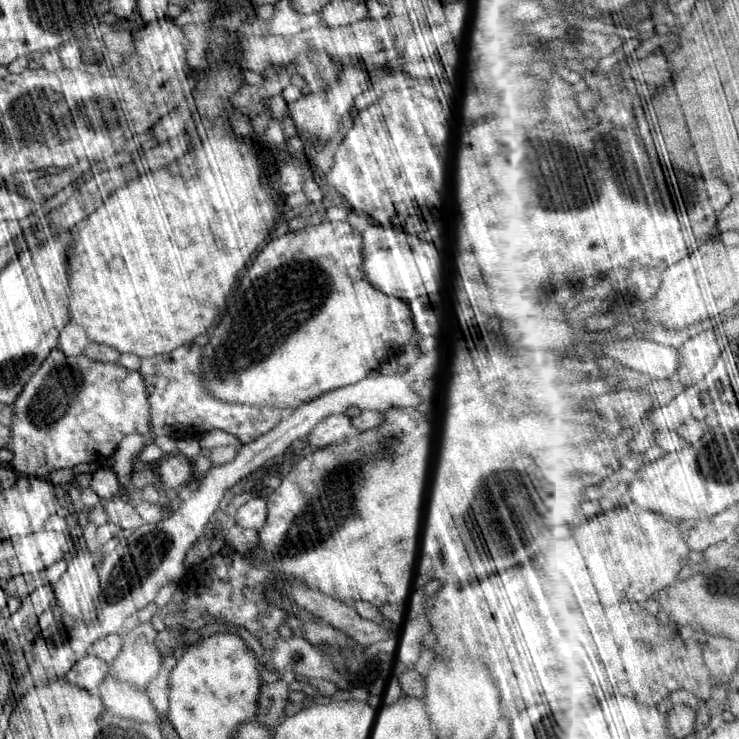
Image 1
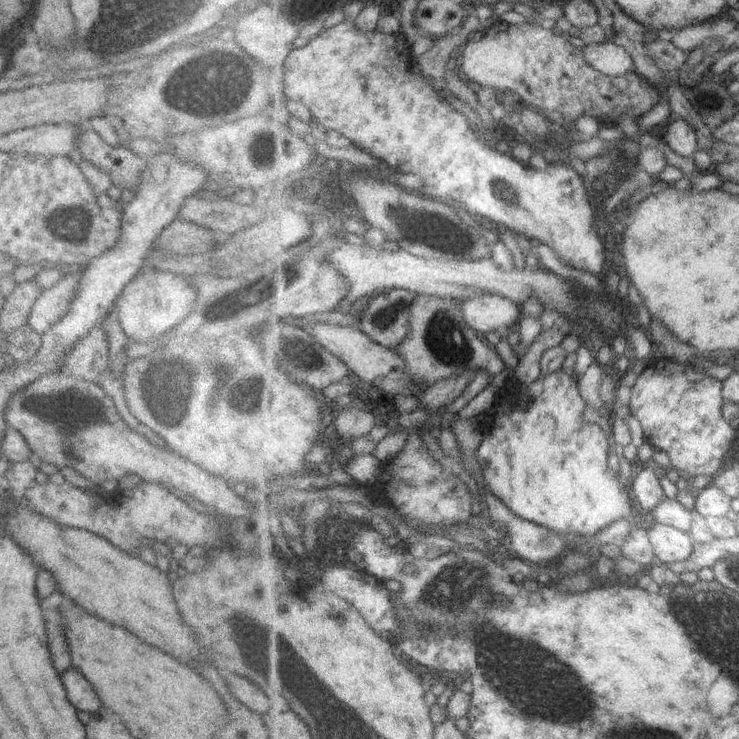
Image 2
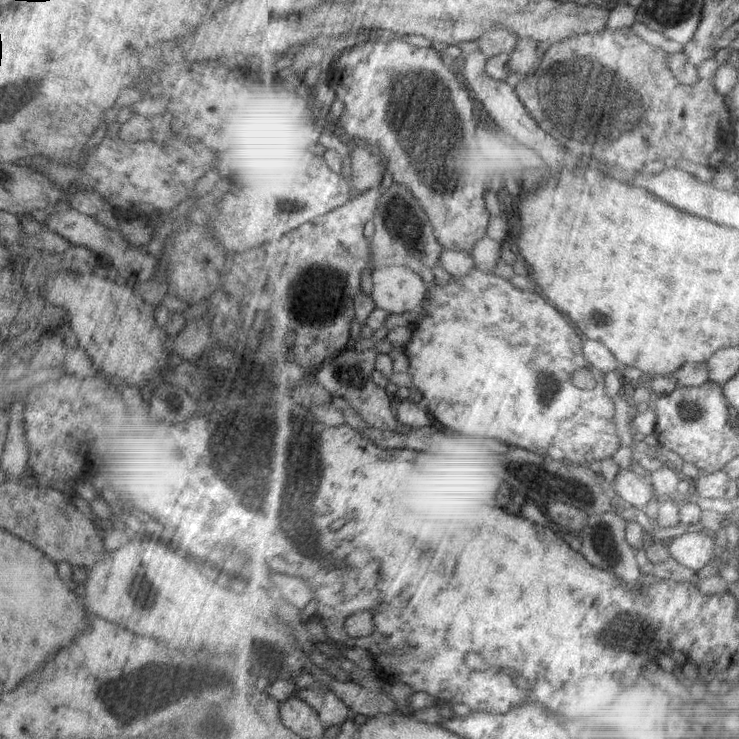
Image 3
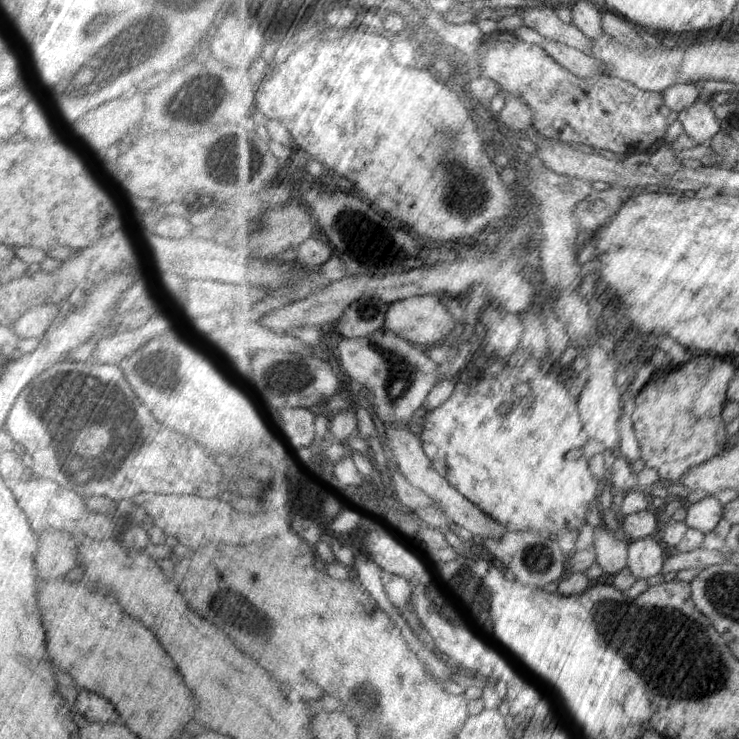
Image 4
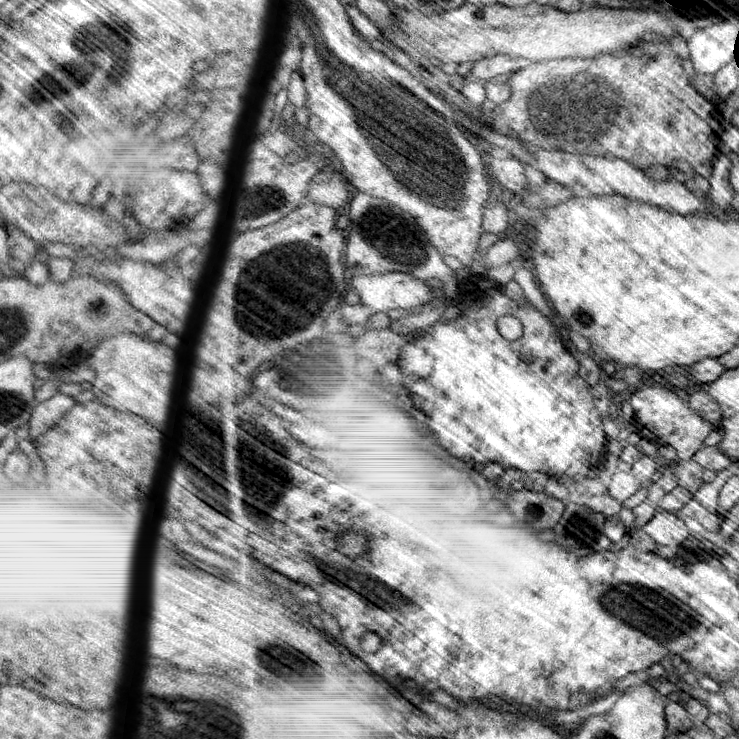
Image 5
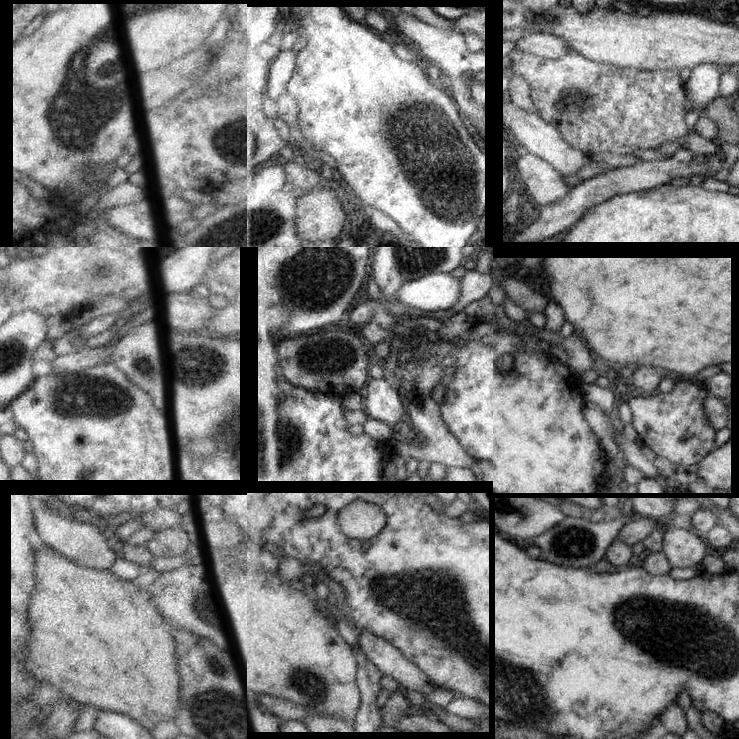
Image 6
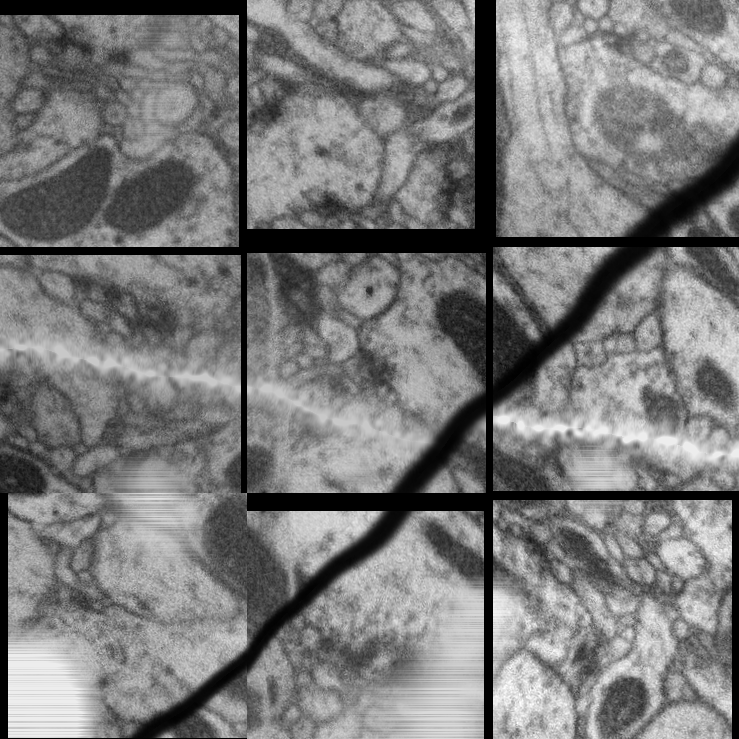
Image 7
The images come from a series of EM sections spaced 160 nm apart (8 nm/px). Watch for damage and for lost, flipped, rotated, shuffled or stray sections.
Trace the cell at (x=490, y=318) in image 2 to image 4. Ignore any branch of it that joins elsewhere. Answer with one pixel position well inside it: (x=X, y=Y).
(x=425, y=320)

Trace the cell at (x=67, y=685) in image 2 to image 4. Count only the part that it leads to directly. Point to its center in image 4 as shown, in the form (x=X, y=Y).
(x=93, y=708)

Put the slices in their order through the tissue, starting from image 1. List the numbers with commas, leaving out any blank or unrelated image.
1, 7, 3, 5, 6, 4, 2

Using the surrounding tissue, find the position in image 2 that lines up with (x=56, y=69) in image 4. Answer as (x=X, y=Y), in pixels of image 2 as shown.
(x=62, y=33)

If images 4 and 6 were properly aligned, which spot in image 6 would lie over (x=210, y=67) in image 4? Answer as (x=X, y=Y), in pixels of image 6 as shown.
(x=230, y=51)

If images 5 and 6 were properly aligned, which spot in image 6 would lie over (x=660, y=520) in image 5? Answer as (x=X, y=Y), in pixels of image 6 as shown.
(x=674, y=541)

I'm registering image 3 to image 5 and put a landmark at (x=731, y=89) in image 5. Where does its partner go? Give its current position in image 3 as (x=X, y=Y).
(x=722, y=92)

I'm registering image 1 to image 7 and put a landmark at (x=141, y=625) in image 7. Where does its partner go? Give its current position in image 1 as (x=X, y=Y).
(x=625, y=619)

